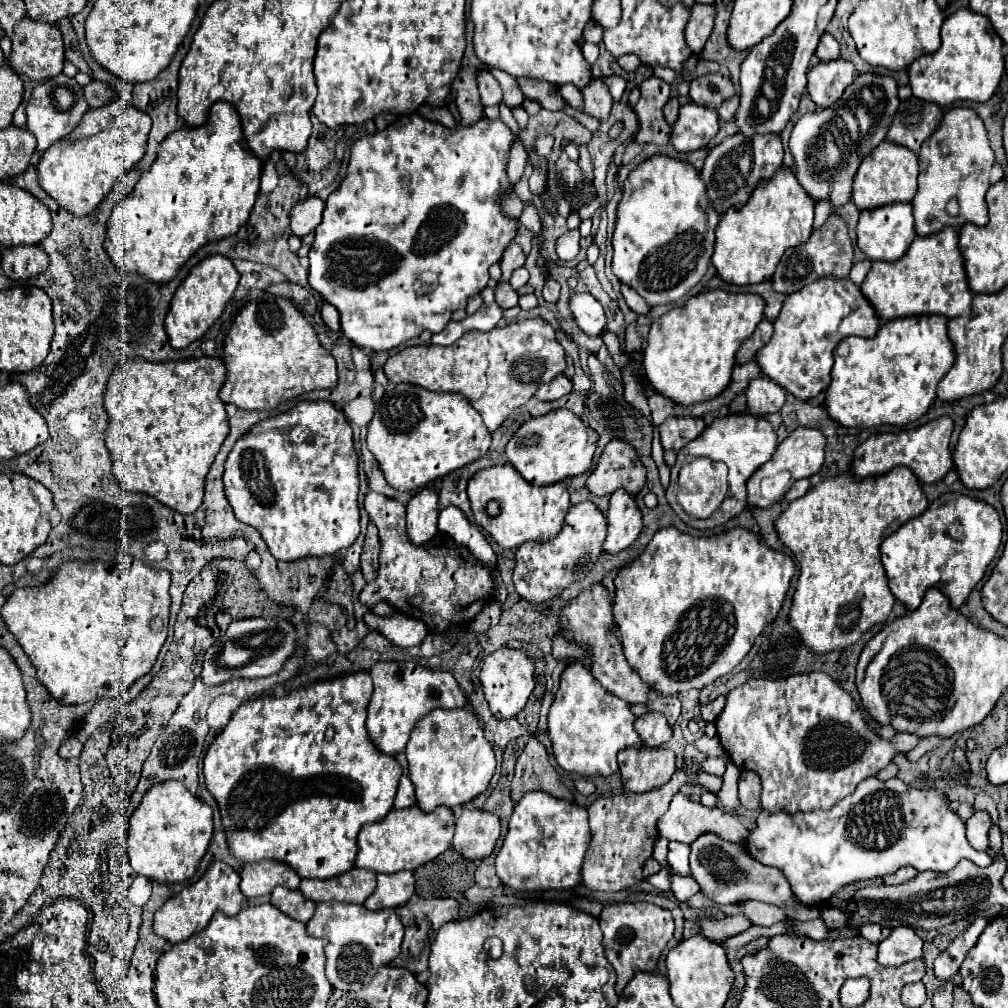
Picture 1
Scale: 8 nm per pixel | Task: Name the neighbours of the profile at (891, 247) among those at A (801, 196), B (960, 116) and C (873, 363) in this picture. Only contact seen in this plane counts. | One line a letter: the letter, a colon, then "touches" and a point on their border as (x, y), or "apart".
A: apart
B: touches (913, 219)
C: apart

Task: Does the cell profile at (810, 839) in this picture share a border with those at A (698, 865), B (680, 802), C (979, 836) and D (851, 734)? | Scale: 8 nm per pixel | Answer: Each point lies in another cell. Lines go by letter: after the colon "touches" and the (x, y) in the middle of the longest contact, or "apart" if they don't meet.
A: touches (783, 876)
B: touches (747, 836)
C: touches (969, 841)
D: touches (821, 809)

